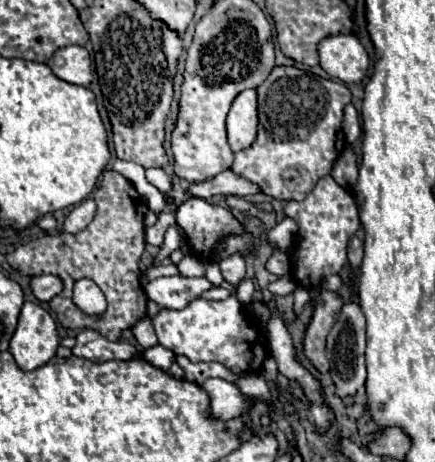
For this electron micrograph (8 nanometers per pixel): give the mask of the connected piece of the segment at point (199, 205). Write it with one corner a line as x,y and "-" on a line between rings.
188,198
178,206
176,224
190,236
190,248
196,256
210,260
210,254
220,238
242,232
242,224
232,218
230,210
212,206
204,198

